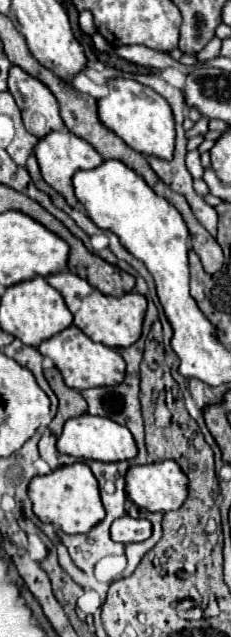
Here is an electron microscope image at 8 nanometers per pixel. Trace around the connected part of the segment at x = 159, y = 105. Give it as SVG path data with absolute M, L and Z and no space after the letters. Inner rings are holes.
M113 79L109 83L109 95L105 99L99 99L99 119L105 127L109 127L115 135L119 135L135 151L167 161L173 159L173 151L175 151L173 111L169 103L153 89L137 81Z

